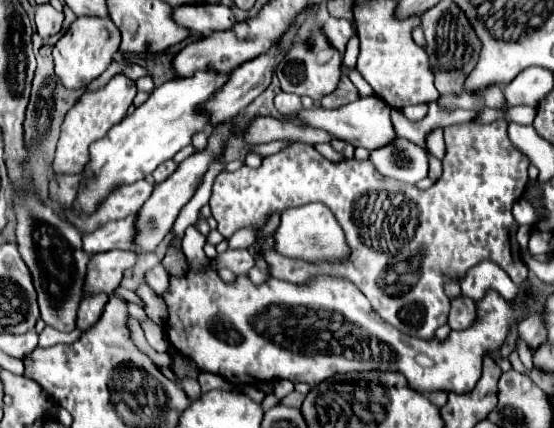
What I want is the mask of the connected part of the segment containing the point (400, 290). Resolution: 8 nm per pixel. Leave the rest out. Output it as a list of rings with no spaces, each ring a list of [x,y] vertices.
[[[497,119],[493,123],[457,123],[445,127],[445,143],[447,155],[443,157],[443,175],[439,181],[427,189],[419,191],[413,185],[405,185],[393,179],[381,177],[371,161],[329,161],[321,157],[313,145],[307,143],[291,143],[275,155],[263,159],[259,169],[249,169],[243,165],[239,171],[223,171],[215,177],[213,193],[211,193],[211,211],[219,223],[219,233],[223,237],[231,237],[235,231],[243,227],[253,227],[255,235],[259,237],[263,227],[267,225],[271,215],[281,215],[285,209],[307,205],[311,201],[319,201],[331,209],[335,219],[339,221],[345,241],[349,247],[349,255],[345,261],[328,263],[319,261],[310,263],[305,259],[289,259],[275,251],[273,235],[269,233],[263,239],[261,255],[265,257],[271,275],[281,281],[291,281],[295,284],[307,283],[317,275],[333,275],[351,279],[361,293],[369,299],[371,307],[377,315],[381,315],[389,325],[397,327],[399,331],[431,339],[437,327],[447,323],[449,313],[449,297],[443,291],[445,273],[443,271],[467,271],[481,259],[493,259],[501,269],[509,273],[513,283],[521,285],[527,277],[527,265],[521,259],[519,243],[515,239],[517,223],[511,215],[511,205],[521,199],[525,185],[527,185],[527,167],[529,159],[521,155],[513,147],[507,137],[507,123]]]

